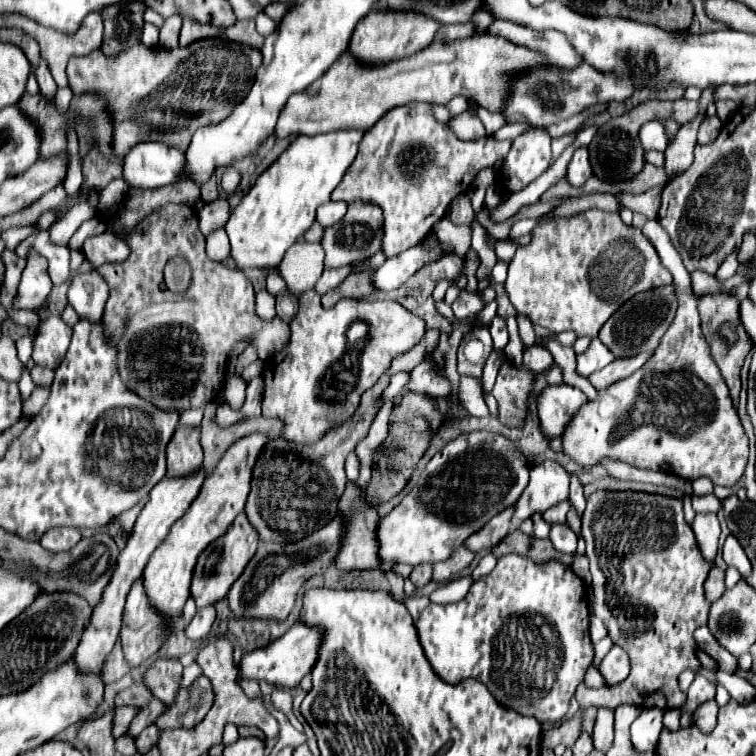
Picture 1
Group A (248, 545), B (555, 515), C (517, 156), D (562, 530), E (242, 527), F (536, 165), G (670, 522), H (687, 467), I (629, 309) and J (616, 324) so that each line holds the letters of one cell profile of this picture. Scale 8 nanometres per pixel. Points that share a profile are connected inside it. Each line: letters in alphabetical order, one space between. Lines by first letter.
A E
B
C F
D
G
H
I J

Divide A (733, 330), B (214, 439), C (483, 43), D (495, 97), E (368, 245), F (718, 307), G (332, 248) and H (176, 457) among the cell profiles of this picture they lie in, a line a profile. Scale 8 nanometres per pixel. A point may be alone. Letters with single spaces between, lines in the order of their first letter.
A F
B
C D
E G
H

